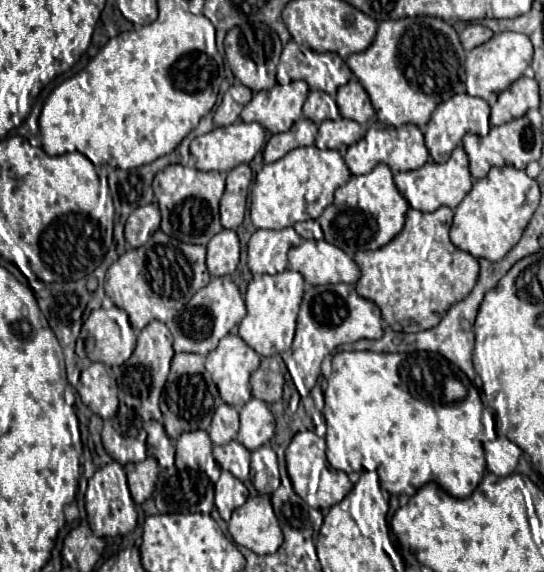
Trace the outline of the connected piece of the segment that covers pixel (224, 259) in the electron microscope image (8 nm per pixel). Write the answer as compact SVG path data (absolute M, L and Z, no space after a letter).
M223 229L207 243L207 269L211 277L231 275L239 263L239 237L231 229Z

